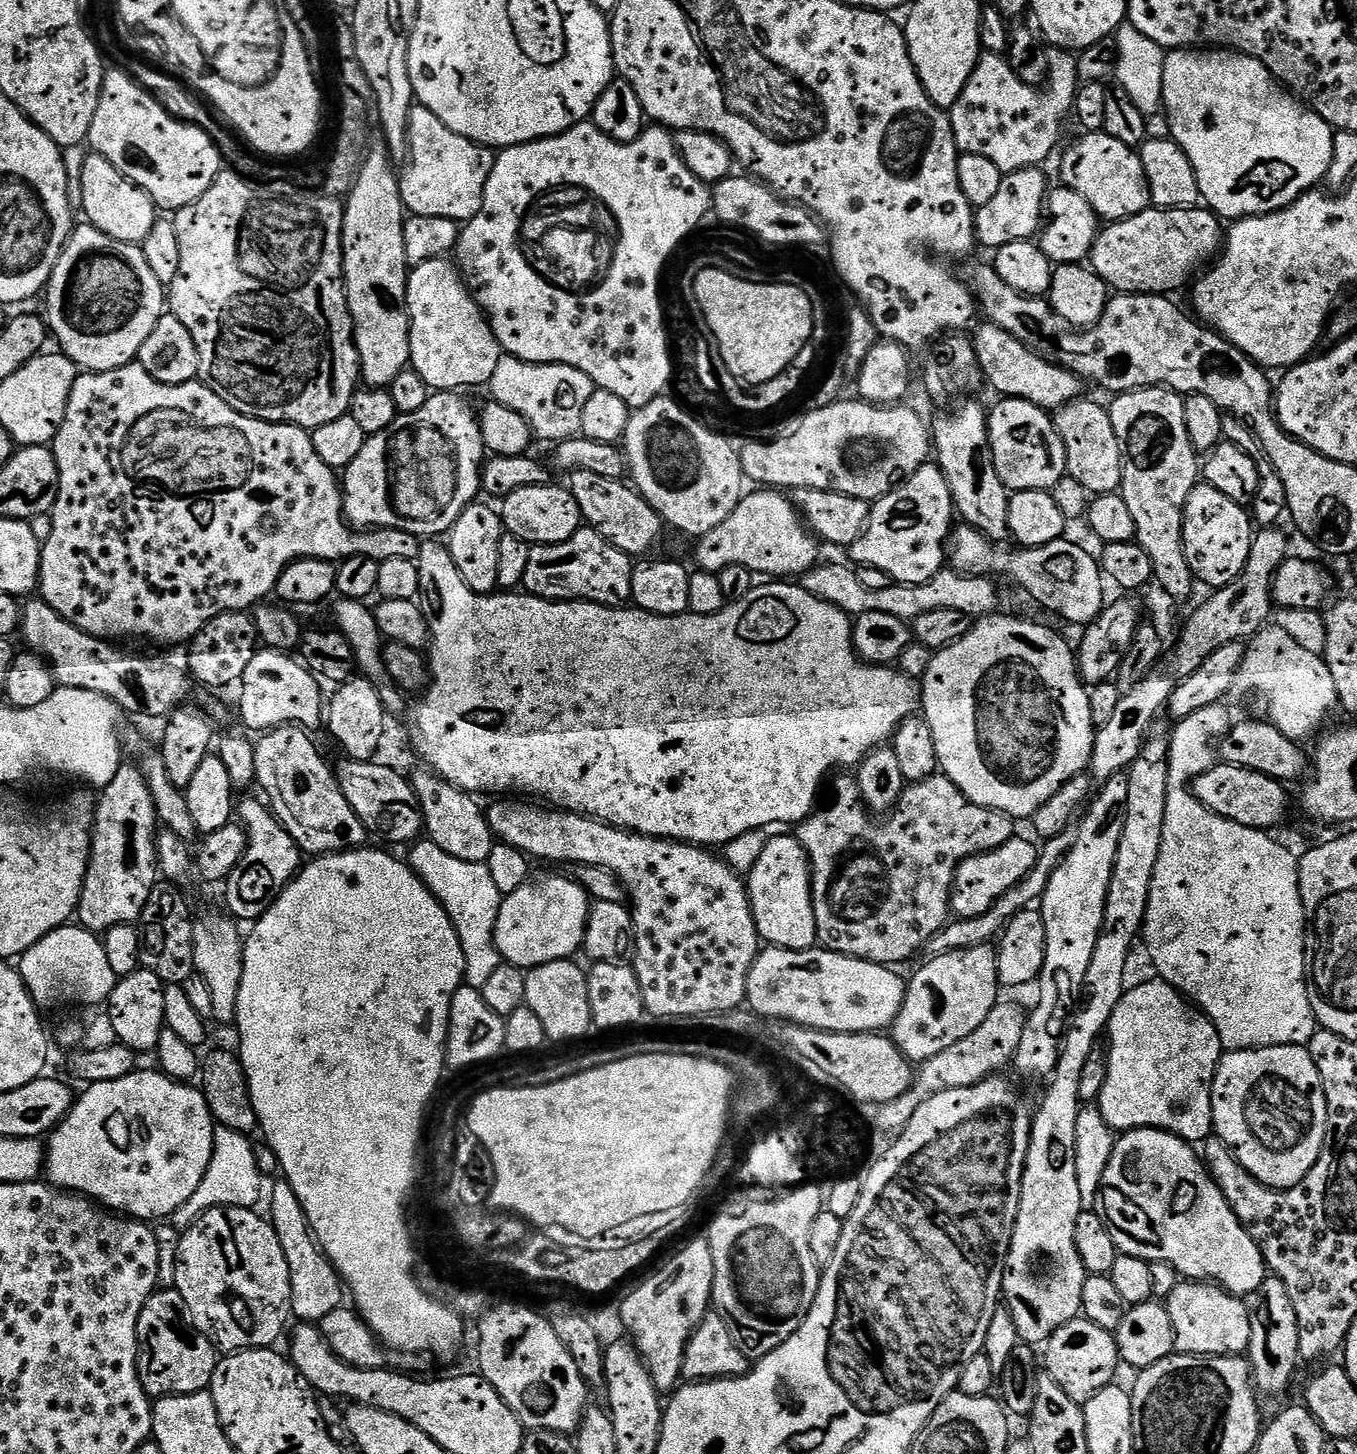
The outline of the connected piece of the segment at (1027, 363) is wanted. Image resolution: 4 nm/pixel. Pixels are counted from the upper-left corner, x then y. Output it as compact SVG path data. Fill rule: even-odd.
M984 322L980 329L975 329L974 343L976 357L980 368L984 372L985 381L999 395L1014 400L1025 400L1034 406L1045 410L1055 410L1069 404L1072 400L1081 399L1082 381L1073 372L1067 372L1059 363L1051 360L1043 360L1038 354L1034 354L1018 338L1006 334L997 324Z

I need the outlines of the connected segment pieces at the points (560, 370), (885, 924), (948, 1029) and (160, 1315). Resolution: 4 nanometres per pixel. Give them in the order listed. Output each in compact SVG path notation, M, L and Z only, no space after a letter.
M507 354L501 355L498 366L494 366L494 374L490 381L491 388L491 399L495 403L522 414L522 418L526 418L526 422L539 439L541 436L544 440L552 440L551 442L571 440L580 432L582 409L586 407L586 401L590 399L590 394L594 391L592 379L582 374L582 370L574 370L565 364L531 364Z
M844 774L831 777L828 797L825 800L823 797L812 815L798 825L798 839L808 855L812 874L816 939L823 947L841 952L843 956L900 966L896 964L923 949L932 936L949 923L952 883L960 861L1010 842L1017 835L1017 821L1004 812L970 802L948 776L937 774L921 784L908 784L896 807L879 824L876 821L879 819L870 815L860 798L855 775L840 775Z
M991 943L928 958L928 961L913 974L912 980L910 976L907 981L902 1010L890 1029L890 1039L895 1042L897 1050L909 1062L923 1062L942 1053L942 1050L949 1049L954 1043L961 1042L968 1034L973 1034L974 1030L985 1022L991 1008L997 1004L998 995L992 989L995 975L996 948Z
M168 1286L165 1292L153 1292L146 1306L142 1306L136 1327L136 1369L144 1392L150 1398L194 1394L205 1391L212 1383L218 1359L217 1349L192 1327L185 1316L187 1310L182 1294L172 1286Z

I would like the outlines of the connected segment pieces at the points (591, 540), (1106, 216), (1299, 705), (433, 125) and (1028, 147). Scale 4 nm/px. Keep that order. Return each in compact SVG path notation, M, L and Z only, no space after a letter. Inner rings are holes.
M581 526L574 535L566 538L566 542L531 545L522 588L527 595L543 600L587 602L619 608L631 601L633 567L633 557L606 542L606 538L593 528Z
M1103 130L1081 135L1077 144L1072 144L1060 160L1060 176L1063 187L1074 190L1094 206L1096 215L1104 222L1125 220L1134 214L1142 214L1152 204L1150 186L1146 182L1146 170L1142 170L1140 153L1135 148L1127 148L1118 138L1110 138Z
M1275 626L1261 628L1247 641L1240 673L1234 678L1231 691L1240 696L1257 696L1268 707L1266 716L1270 723L1295 742L1304 742L1307 736L1315 737L1325 727L1324 719L1331 714L1332 707L1335 709L1338 704L1334 677L1330 675L1330 666L1324 661L1323 655L1310 654L1310 650L1298 646L1298 642L1294 642L1286 630Z
M419 102L413 103L408 127L408 169L399 177L405 209L414 216L450 218L457 222L474 219L478 210L482 210L486 182L496 157L493 149L462 138L462 134L454 134L434 110L423 108Z
M1056 50L1051 53L1050 83L1047 86L1022 82L1022 78L1014 74L1014 70L1003 55L981 55L962 94L950 109L952 133L956 139L957 149L961 153L982 154L982 158L990 158L990 162L994 162L994 166L998 166L998 170L1005 174L1043 165L1043 160L1055 150L1056 143L1060 140L1064 119L1067 116L1069 119L1073 111L1076 103L1076 90L1081 83L1076 56L1068 50Z

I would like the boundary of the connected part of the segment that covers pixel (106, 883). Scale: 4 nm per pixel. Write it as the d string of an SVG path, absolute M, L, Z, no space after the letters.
M121 763L118 774L114 774L110 786L106 786L99 793L96 802L96 814L92 825L92 853L88 859L88 869L78 905L79 923L89 932L103 934L109 932L114 926L136 924L139 921L152 888L158 883L157 835L156 807L144 773L135 763Z

